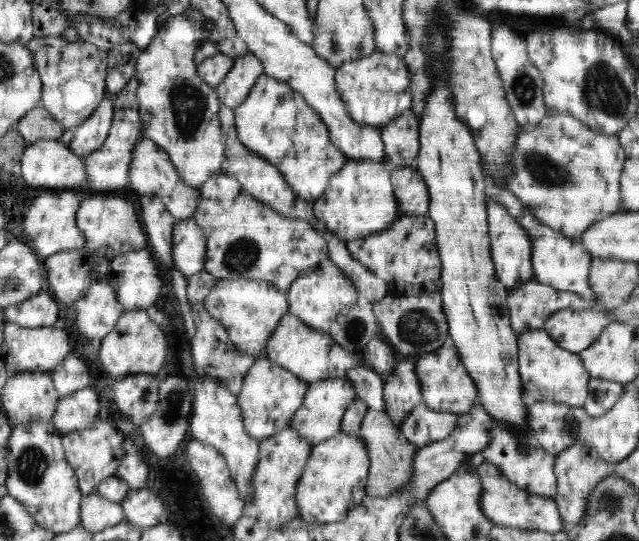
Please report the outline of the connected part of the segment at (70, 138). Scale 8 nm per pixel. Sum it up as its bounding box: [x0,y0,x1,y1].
[61,97,114,158]

